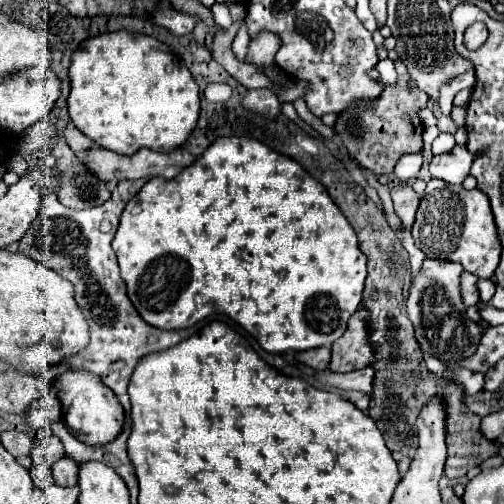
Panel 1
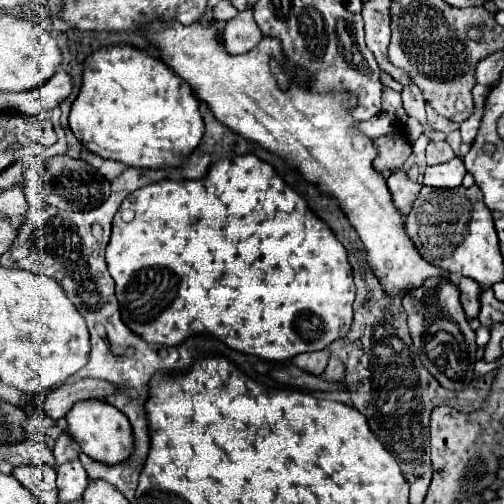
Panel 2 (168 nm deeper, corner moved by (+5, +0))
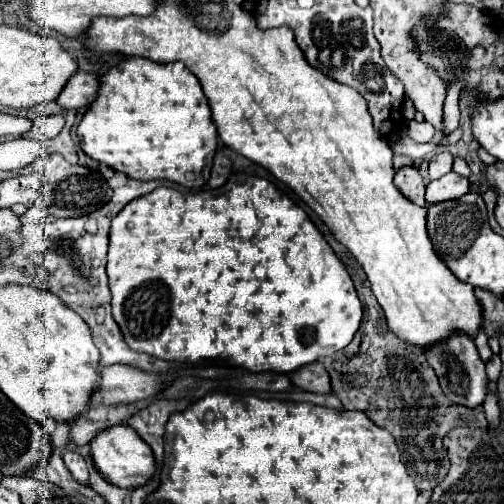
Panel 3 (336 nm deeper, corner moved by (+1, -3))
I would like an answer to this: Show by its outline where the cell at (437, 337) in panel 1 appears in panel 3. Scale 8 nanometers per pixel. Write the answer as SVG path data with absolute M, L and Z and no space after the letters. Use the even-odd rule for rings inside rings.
M455 335L443 343L437 343L425 351L427 363L435 369L439 377L439 385L443 393L455 403L455 405L465 405L465 407L479 407L485 401L485 385L487 385L487 373L485 373L485 363L481 361L477 347L471 337L467 335Z

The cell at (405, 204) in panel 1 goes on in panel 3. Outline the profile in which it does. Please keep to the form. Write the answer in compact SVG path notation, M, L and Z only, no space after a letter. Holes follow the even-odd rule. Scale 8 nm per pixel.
M401 167L395 173L395 185L407 199L425 207L425 183L415 167Z

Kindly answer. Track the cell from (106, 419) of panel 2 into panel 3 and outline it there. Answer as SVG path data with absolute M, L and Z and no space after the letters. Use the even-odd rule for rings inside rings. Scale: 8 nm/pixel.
M127 425L111 427L103 433L99 433L91 441L91 457L99 473L107 483L113 483L117 487L141 487L155 475L155 457L153 451L147 447L147 443Z

